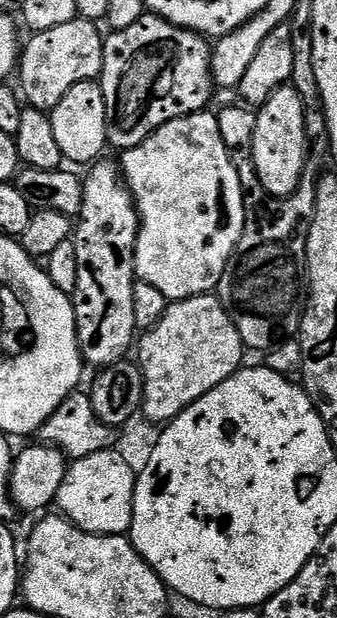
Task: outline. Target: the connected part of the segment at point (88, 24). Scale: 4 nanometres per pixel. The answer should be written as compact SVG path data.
M77 18L73 22L65 22L65 26L53 26L53 30L34 33L31 41L24 43L21 48L21 55L17 65L17 77L19 76L18 87L21 89L21 96L30 107L50 113L51 109L77 86L77 82L86 80L98 81L103 75L103 41L104 33L99 33L100 25L94 20Z

